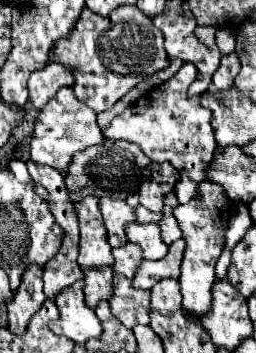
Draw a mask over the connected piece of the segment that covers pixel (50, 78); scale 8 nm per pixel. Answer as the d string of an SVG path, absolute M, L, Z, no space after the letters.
M48 62L42 70L36 70L28 80L28 92L30 92L30 104L40 112L46 102L64 86L72 86L74 76L64 66L58 66L58 62Z

